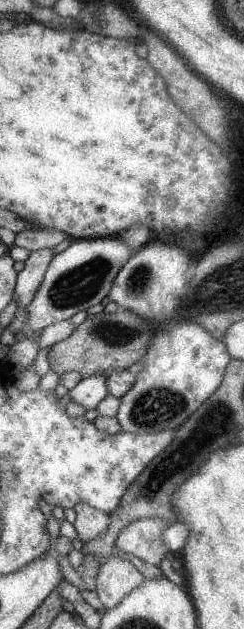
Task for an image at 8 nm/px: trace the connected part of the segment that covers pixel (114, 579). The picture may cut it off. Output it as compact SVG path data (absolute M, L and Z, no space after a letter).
M111 557L100 565L95 590L106 609L115 608L127 594L143 584L145 579L137 566L129 560Z

